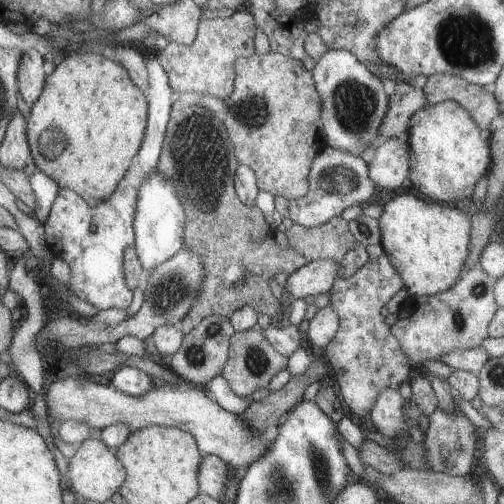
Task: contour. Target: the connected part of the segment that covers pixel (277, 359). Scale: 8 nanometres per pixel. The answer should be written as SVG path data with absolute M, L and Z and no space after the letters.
M256 327L243 331L235 331L229 340L229 357L223 366L222 376L226 378L228 387L242 398L252 394L258 388L268 386L268 383L280 371L286 371L289 358L277 351L271 341Z

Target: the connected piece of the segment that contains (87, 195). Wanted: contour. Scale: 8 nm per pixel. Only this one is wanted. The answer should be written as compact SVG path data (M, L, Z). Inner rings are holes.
M78 50L77 52L68 54L57 65L56 69L46 76L46 88L40 93L39 100L34 102L30 116L28 116L26 132L33 162L37 170L47 174L61 189L72 189L92 206L99 205L101 202L108 200L111 194L115 193L119 182L124 180L124 174L128 170L128 160L132 156L136 156L136 152L142 148L143 138L146 136L146 116L148 116L148 104L146 104L144 92L130 80L130 75L122 68L122 65L118 66L116 62L104 57L100 53L86 53L83 50Z

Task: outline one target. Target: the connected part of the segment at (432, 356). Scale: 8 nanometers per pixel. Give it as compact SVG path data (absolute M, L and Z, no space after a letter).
M464 268L458 282L447 291L425 297L405 296L395 305L398 314L397 322L391 326L394 336L401 344L401 349L408 357L412 366L421 365L421 361L441 361L446 353L453 350L470 350L481 346L489 337L488 327L495 312L499 309L494 296L495 280L489 277L482 269Z

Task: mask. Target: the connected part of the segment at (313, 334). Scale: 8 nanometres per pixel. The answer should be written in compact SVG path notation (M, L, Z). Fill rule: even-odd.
M331 304L319 309L318 313L312 318L306 333L306 338L310 344L310 348L314 352L322 352L325 346L332 340L339 327L339 318Z

